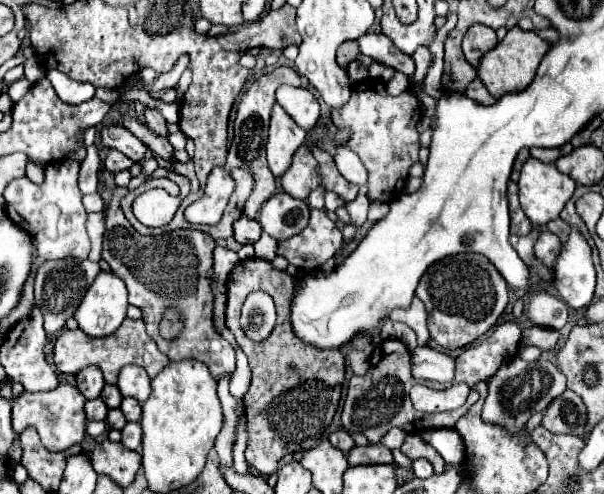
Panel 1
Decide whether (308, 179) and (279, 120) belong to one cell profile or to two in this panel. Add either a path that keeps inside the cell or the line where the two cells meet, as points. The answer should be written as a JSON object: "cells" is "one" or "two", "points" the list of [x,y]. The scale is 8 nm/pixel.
{"cells":"two","points":[[278,181],[280,177],[291,167],[292,159],[295,155],[295,152],[302,145],[304,145]]}

